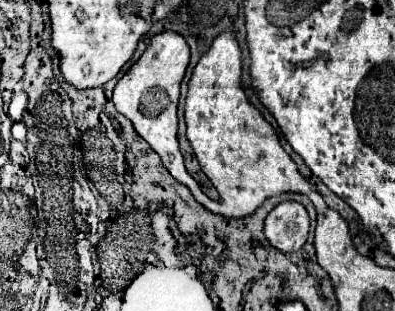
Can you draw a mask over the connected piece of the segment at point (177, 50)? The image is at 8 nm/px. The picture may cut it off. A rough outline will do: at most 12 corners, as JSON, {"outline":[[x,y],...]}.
{"outline":[[163,30],[111,100],[175,180],[217,214],[177,142],[179,86],[191,56]]}

